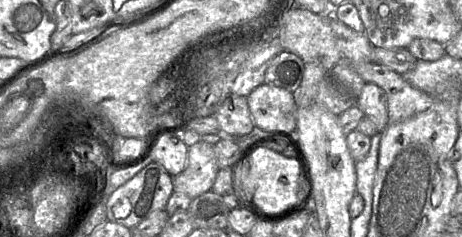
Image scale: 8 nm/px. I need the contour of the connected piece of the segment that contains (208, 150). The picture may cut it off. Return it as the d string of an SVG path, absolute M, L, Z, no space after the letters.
M201 140L188 148L186 168L173 177L174 191L193 199L212 189L218 171L214 145Z

